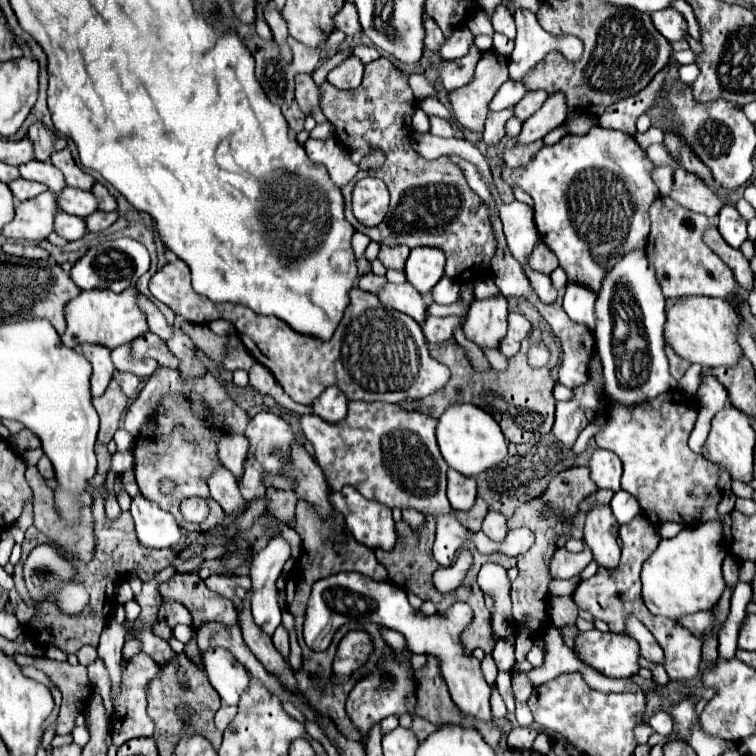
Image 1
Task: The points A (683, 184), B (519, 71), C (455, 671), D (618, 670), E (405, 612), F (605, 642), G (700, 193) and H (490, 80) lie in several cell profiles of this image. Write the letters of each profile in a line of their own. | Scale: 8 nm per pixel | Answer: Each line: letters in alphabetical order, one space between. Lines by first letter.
A G
B
C E
D F
H

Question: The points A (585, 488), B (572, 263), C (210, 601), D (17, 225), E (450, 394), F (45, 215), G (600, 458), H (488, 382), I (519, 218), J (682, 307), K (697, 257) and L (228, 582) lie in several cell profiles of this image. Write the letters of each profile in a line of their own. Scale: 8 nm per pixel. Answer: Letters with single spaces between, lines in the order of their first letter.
A
B
C
D F
E H
G
I
J
K
L

